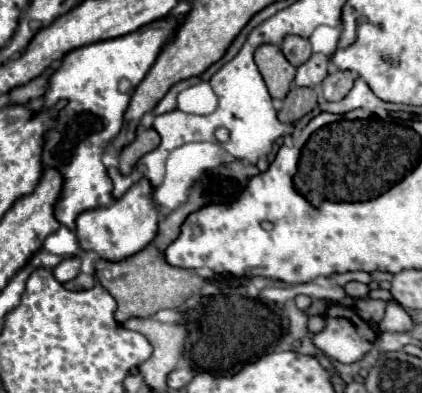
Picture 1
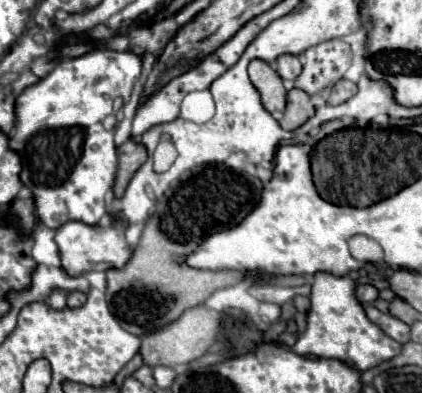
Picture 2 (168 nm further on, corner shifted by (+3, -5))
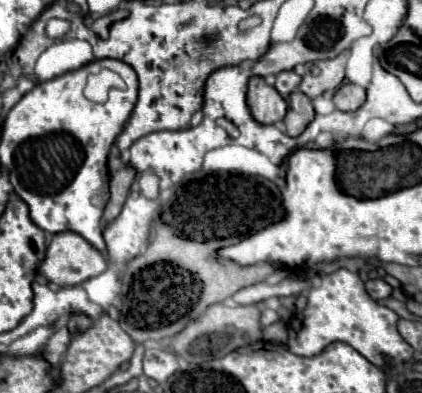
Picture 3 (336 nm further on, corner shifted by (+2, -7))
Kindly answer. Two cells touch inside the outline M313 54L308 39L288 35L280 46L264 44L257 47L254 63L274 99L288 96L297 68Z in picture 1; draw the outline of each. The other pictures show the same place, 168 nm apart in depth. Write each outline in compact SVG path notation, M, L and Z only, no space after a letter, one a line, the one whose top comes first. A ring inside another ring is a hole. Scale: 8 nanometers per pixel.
M288 35L284 38L284 42L280 44L282 54L289 63L294 67L299 67L313 54L308 39L298 37L297 35Z
M260 45L254 53L254 63L266 82L270 96L274 99L285 99L294 85L297 67L284 57L280 46Z

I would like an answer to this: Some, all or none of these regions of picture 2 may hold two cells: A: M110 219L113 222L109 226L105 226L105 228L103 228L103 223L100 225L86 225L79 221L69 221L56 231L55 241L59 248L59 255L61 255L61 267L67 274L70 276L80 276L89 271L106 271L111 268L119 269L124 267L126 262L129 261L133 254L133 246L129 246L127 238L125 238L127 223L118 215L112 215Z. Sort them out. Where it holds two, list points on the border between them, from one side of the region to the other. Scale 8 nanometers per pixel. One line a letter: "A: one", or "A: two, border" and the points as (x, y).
A: one

